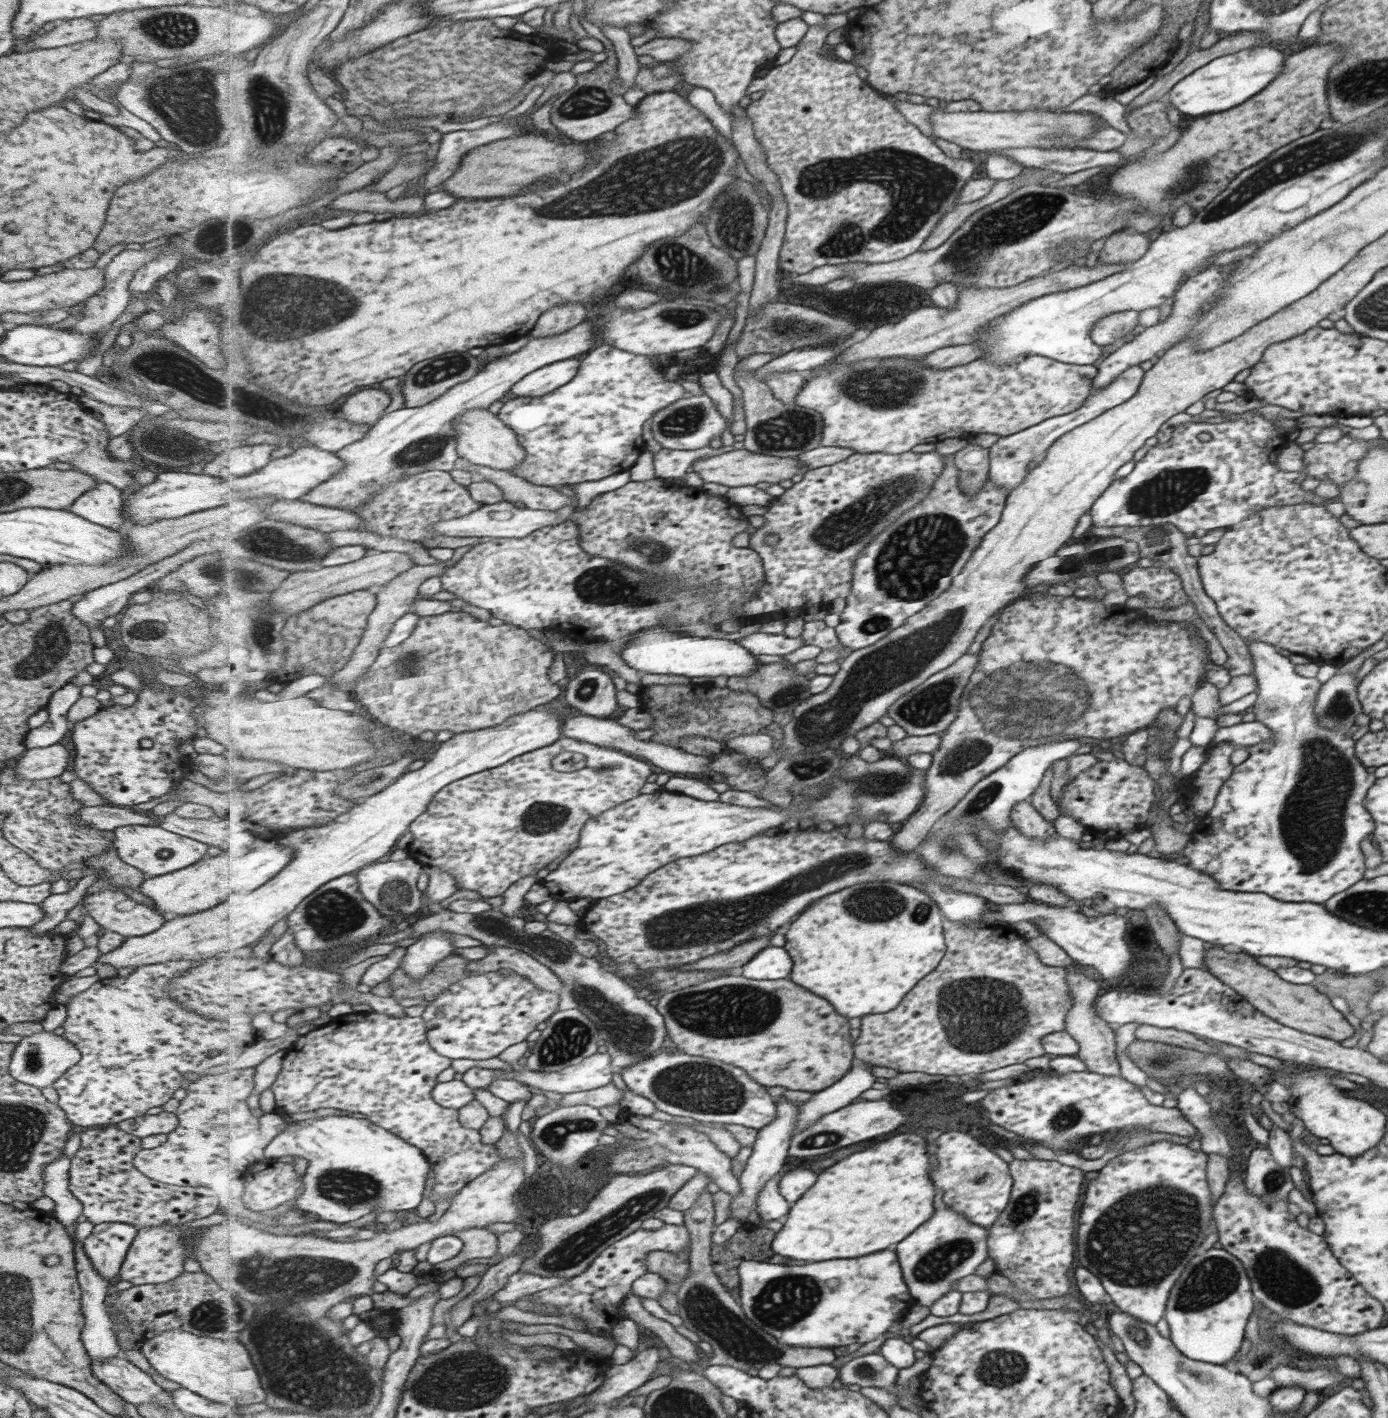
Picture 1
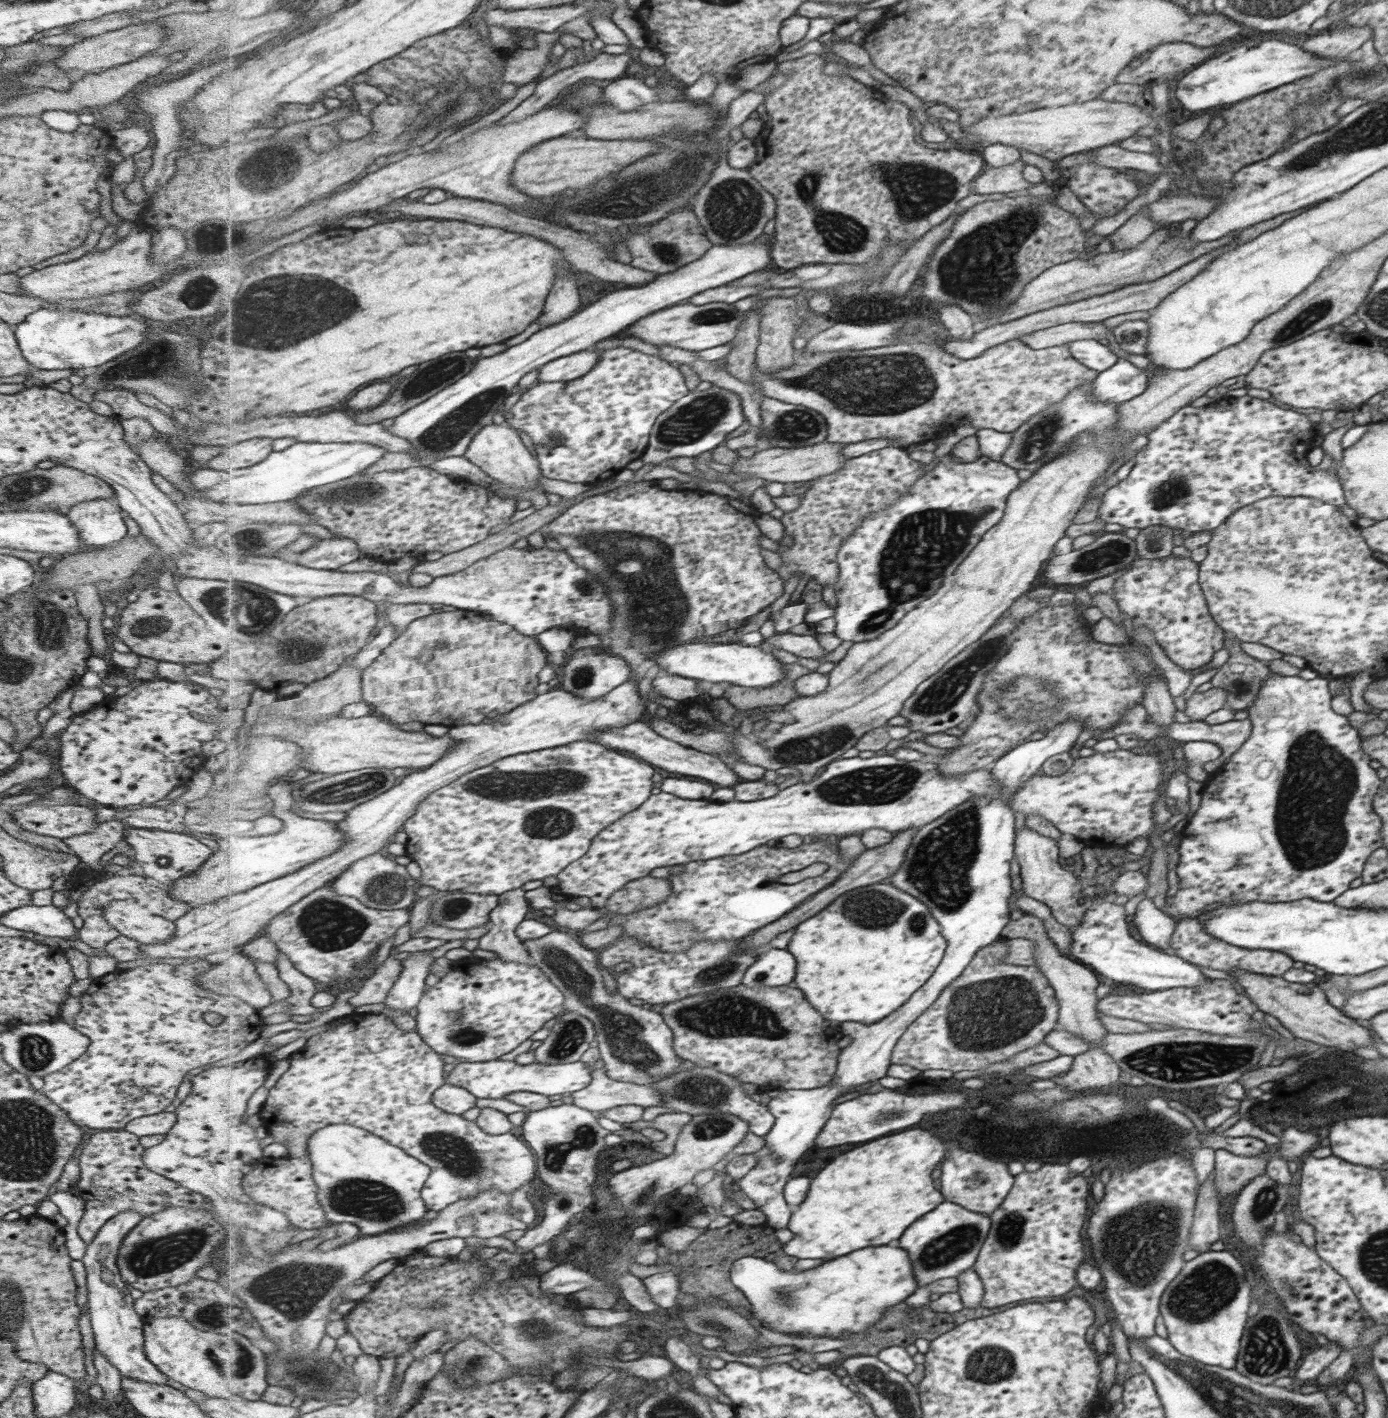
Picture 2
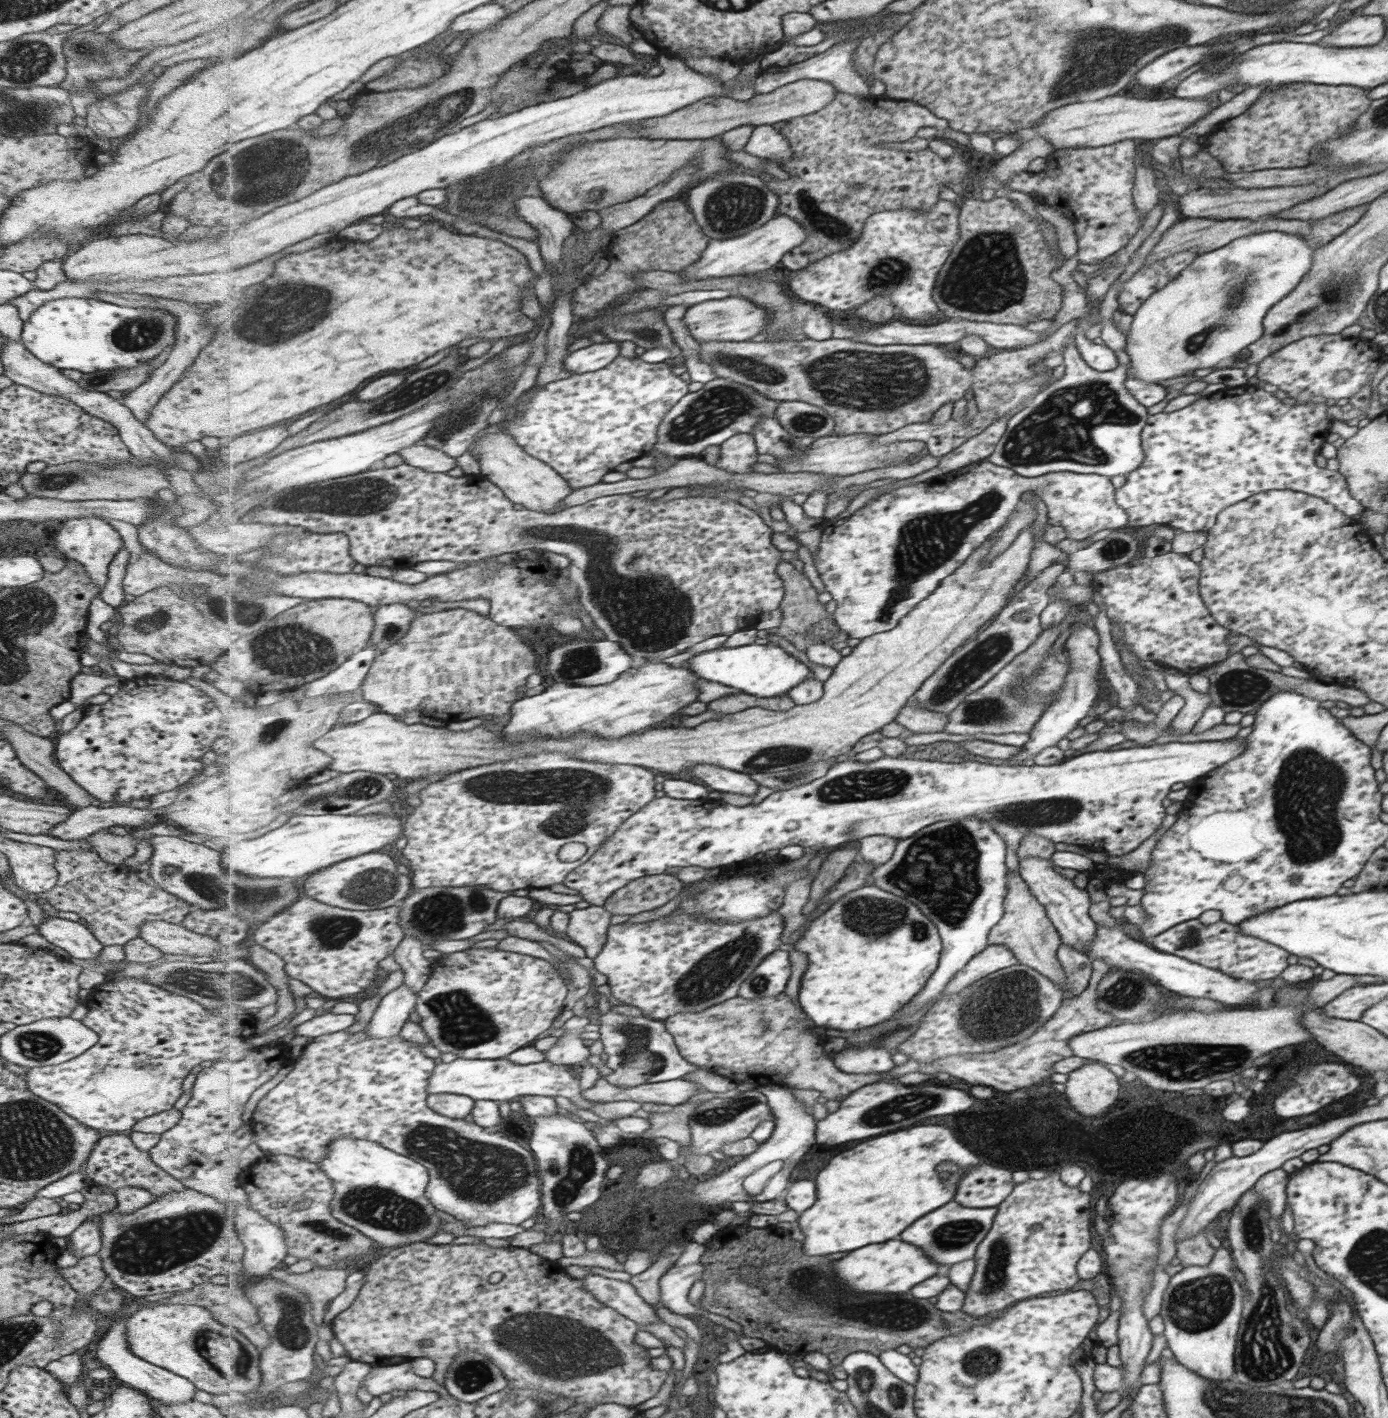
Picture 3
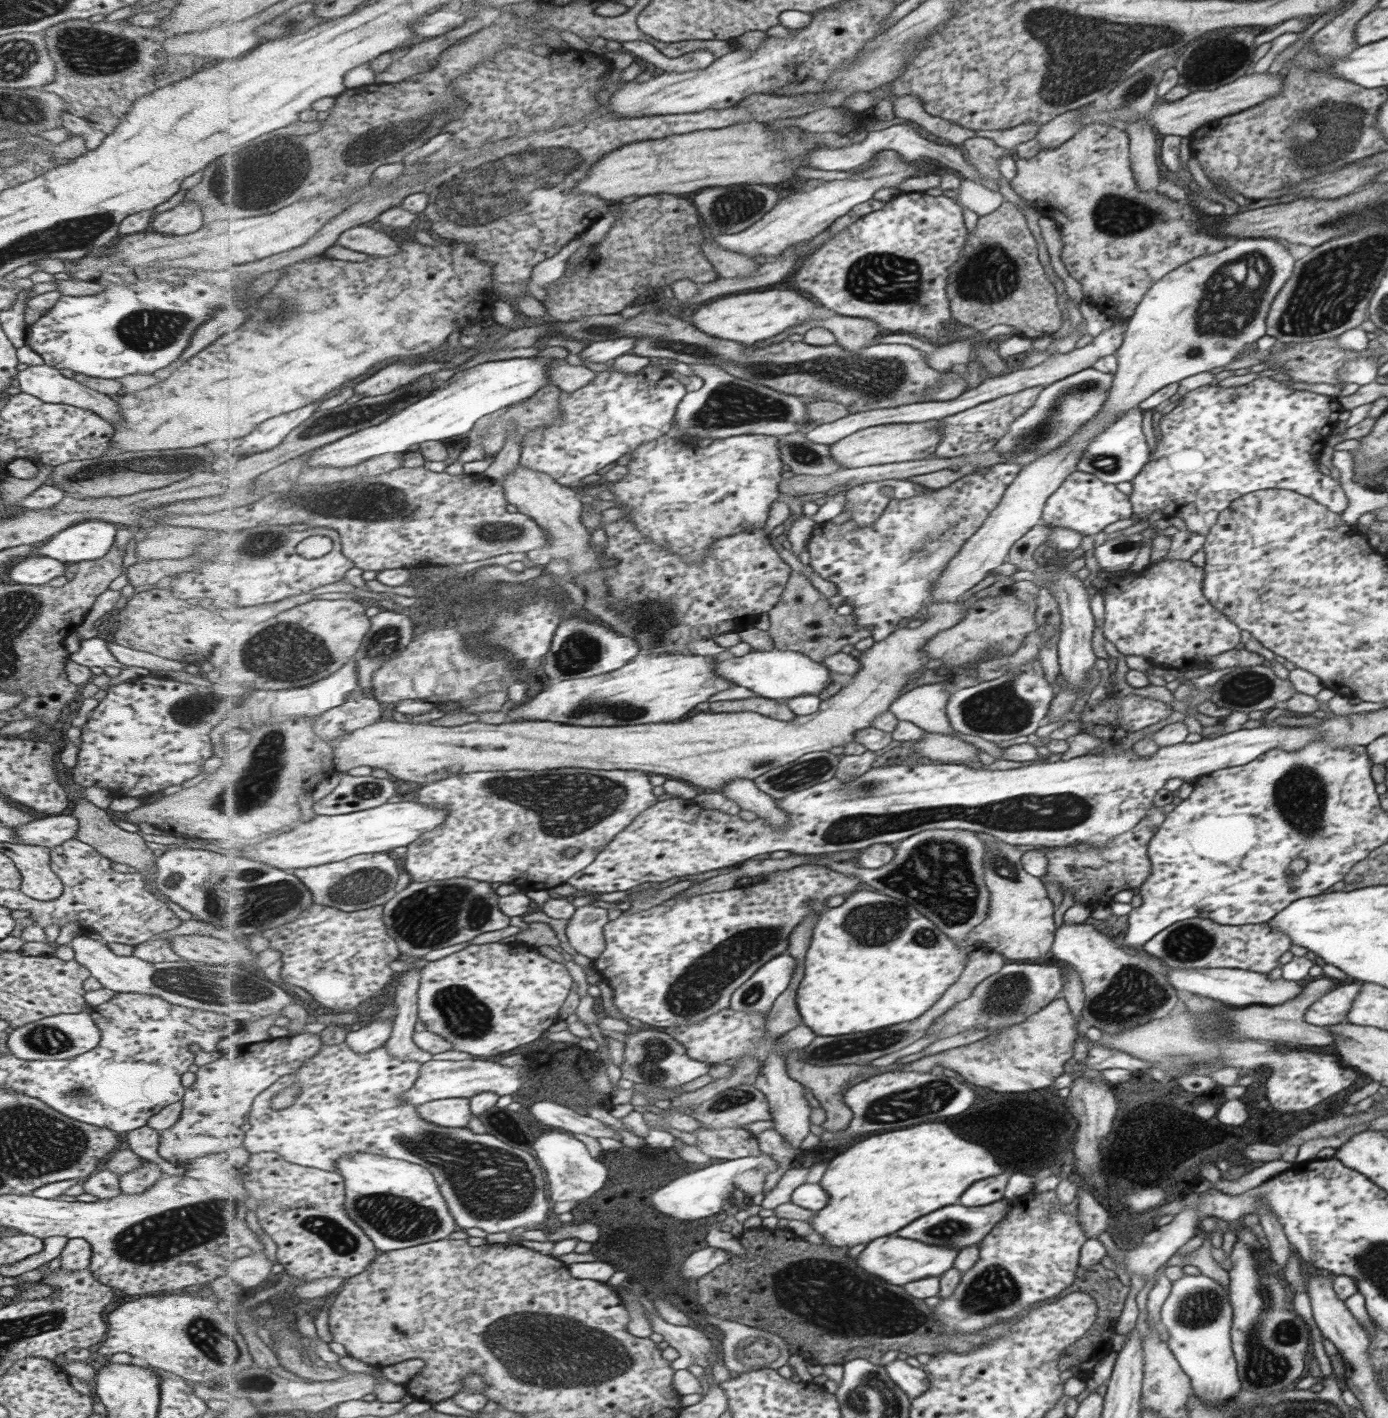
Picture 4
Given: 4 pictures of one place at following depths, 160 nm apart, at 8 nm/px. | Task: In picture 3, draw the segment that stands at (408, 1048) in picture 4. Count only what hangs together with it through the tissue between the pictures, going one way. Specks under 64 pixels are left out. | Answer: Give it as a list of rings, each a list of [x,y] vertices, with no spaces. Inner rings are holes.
[[[405,936],[394,955],[402,966],[403,983],[408,984],[417,994],[430,979],[434,961],[423,956],[424,944],[415,936]]]

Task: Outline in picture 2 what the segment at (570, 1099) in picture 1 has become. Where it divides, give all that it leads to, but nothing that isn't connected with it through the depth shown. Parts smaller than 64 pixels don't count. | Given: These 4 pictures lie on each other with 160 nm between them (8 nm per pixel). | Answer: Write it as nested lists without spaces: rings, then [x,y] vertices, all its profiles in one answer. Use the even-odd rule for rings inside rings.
[[[605,1071],[597,1072],[587,1088],[571,1096],[573,1104],[594,1113],[631,1104],[645,1108],[664,1106],[662,1094],[654,1086],[613,1080]]]

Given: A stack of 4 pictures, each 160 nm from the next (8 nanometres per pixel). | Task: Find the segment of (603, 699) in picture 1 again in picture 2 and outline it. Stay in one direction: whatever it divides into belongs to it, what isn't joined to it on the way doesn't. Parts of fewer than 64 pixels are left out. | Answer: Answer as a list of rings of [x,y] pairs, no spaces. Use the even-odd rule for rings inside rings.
[[[595,646],[572,650],[571,653],[572,655],[566,658],[567,665],[564,667],[564,677],[559,686],[576,693],[577,696],[589,700],[603,698],[618,686],[625,684],[631,676],[631,668],[623,658],[603,654]]]

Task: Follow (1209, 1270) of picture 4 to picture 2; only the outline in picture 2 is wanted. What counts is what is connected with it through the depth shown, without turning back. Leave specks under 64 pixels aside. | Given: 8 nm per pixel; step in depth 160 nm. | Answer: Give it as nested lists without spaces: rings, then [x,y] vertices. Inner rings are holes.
[[[1211,1171],[1200,1184],[1199,1194],[1196,1195],[1195,1218],[1192,1219],[1188,1241],[1193,1246],[1191,1249],[1199,1253],[1209,1251],[1210,1244],[1219,1240],[1219,1201],[1214,1178]]]

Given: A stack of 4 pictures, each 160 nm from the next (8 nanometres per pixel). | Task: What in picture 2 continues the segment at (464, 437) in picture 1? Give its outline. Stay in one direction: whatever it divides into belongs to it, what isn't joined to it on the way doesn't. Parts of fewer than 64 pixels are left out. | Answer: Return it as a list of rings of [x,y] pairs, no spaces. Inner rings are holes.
[[[488,424],[473,437],[465,454],[468,460],[480,466],[489,476],[516,489],[542,489],[537,480],[543,476],[538,458],[533,458],[523,444],[519,432],[509,424]]]

